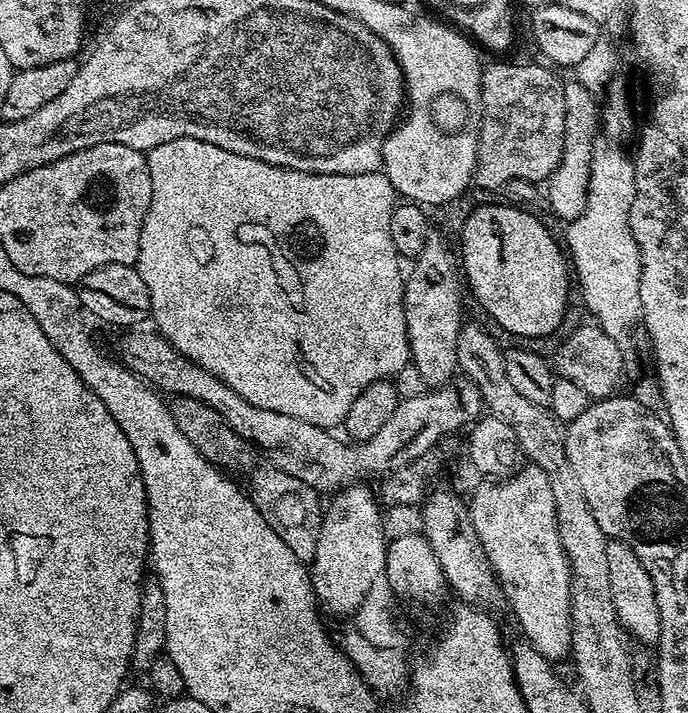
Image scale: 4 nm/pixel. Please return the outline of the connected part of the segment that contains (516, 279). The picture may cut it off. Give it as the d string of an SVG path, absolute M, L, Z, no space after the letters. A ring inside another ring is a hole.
M507 202L500 204L484 204L473 207L470 218L466 218L466 226L461 230L458 237L460 243L459 255L462 257L462 272L466 277L466 284L472 287L472 292L476 295L476 300L505 328L508 332L513 332L516 336L548 336L564 320L564 311L568 308L568 276L570 280L570 264L566 259L565 249L558 241L552 237L552 232L536 216L531 216L531 211L525 210L520 206L513 206Z

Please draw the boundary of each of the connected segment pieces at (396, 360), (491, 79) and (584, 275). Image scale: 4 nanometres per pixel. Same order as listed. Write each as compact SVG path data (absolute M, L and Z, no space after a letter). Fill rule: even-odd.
M189 136L162 142L162 146L154 146L146 155L152 197L142 226L140 253L134 267L140 271L142 282L146 282L146 290L150 290L150 316L153 321L156 319L155 331L165 336L185 358L202 365L223 384L230 386L230 390L251 400L254 406L262 406L262 410L278 410L278 414L290 414L327 429L343 421L350 406L354 406L354 398L358 398L366 386L375 380L395 377L395 372L409 367L404 313L406 276L402 268L400 272L402 257L396 253L394 238L390 238L390 218L398 203L398 193L383 171L353 176L295 172L222 150L222 146Z
M492 64L481 71L475 187L500 190L510 178L544 182L558 166L565 127L564 85L551 67L540 64Z
M596 138L592 144L593 154L590 162L588 193L586 194L585 209L581 216L571 221L568 228L568 244L566 240L566 252L570 257L574 276L580 279L580 292L584 295L584 304L593 321L610 338L618 342L632 332L632 327L637 327L641 319L640 314L640 251L634 242L634 234L630 230L630 206L634 202L636 193L636 165L633 157L628 156L619 148L617 141L612 138Z

